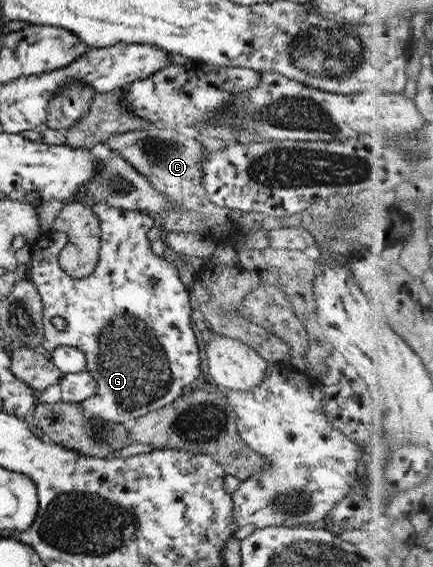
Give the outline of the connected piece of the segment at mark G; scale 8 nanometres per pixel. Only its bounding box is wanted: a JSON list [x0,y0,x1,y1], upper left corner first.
[27,203,201,423]

